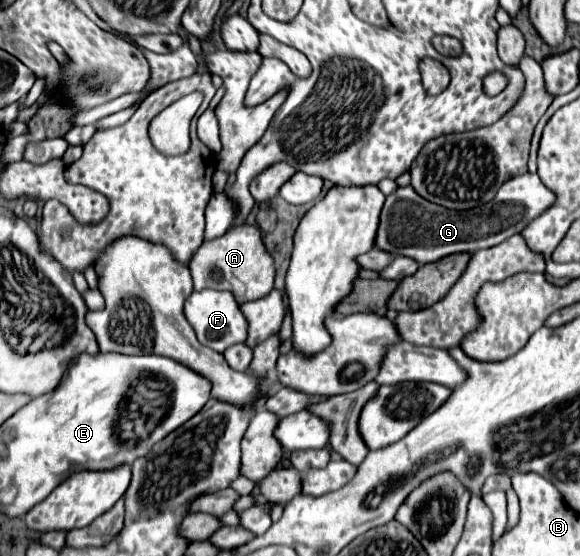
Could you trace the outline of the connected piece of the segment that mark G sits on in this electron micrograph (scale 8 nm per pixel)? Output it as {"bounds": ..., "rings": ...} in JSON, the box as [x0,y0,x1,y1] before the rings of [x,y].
{"bounds":[374,173,554,265],"rings":[[[532,173],[508,179],[490,203],[468,211],[444,209],[420,197],[416,191],[412,191],[412,187],[398,187],[392,195],[386,197],[374,247],[384,249],[392,257],[404,255],[416,259],[420,265],[440,261],[454,253],[474,253],[478,249],[494,247],[516,233],[522,233],[528,221],[544,213],[554,203],[554,199],[554,193],[540,181],[538,175]]]}

